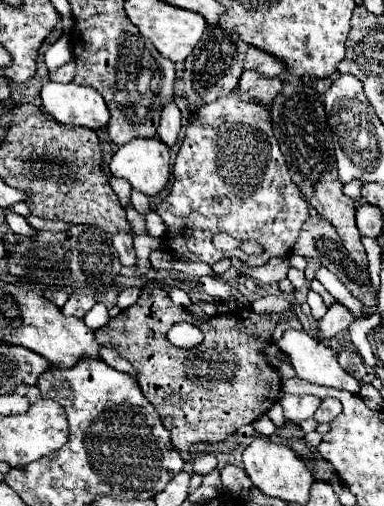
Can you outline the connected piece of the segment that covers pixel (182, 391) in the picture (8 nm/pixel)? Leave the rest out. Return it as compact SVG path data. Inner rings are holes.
M145 284L141 290L159 292L159 296L143 294L137 304L111 318L107 326L95 330L95 340L101 346L115 348L121 358L133 364L145 398L159 412L163 426L171 432L171 444L177 450L187 450L195 442L221 442L277 402L281 378L263 360L263 348L271 342L277 320L283 316L293 318L293 310L287 314L259 316L253 310L239 308L237 312L219 314L201 322L183 306L173 304L167 298L167 290L159 284ZM177 322L197 326L205 334L203 344L193 350L171 346L165 334Z

